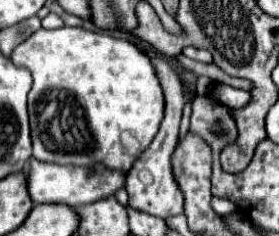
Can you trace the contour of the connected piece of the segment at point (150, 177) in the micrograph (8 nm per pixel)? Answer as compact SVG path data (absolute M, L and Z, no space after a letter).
M142 42L142 48L150 54L154 68L158 72L158 78L162 82L164 94L166 94L166 116L162 120L160 132L154 138L154 142L150 144L150 148L146 148L146 152L142 152L142 156L134 162L134 168L130 168L130 172L126 174L126 192L130 196L130 206L132 208L140 208L142 212L148 212L152 216L160 216L160 218L170 218L170 216L178 216L184 214L184 194L178 188L178 182L174 180L172 174L172 154L176 150L178 144L178 126L180 126L180 118L182 118L182 108L184 108L184 96L182 96L182 84L178 80L178 76L170 70L170 66L158 58L156 54L152 54L150 46L146 42Z

